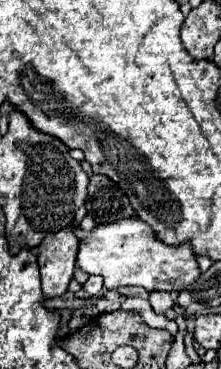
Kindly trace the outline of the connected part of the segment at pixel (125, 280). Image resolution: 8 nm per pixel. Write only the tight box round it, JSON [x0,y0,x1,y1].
[77,218,199,292]

